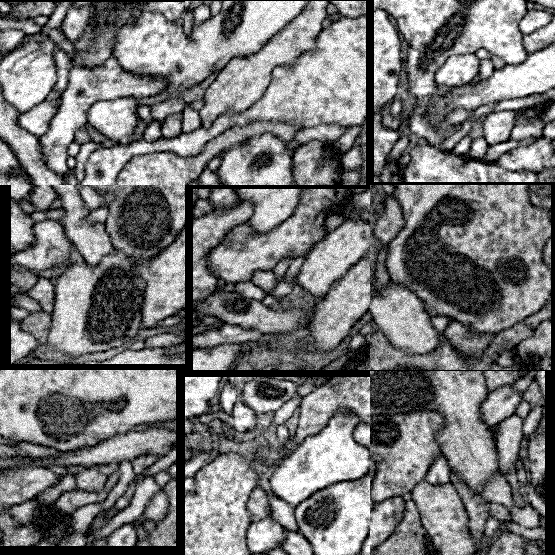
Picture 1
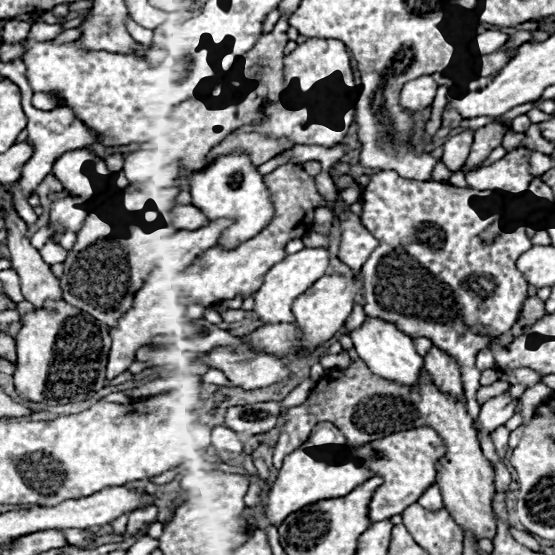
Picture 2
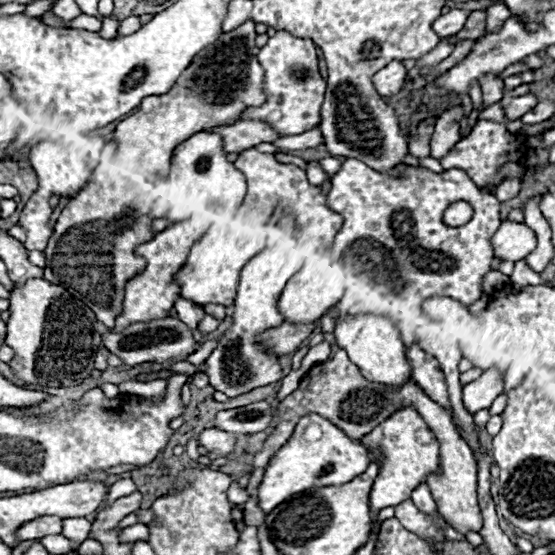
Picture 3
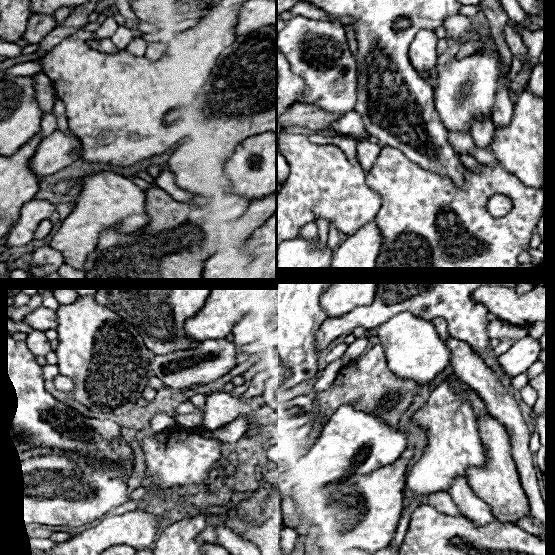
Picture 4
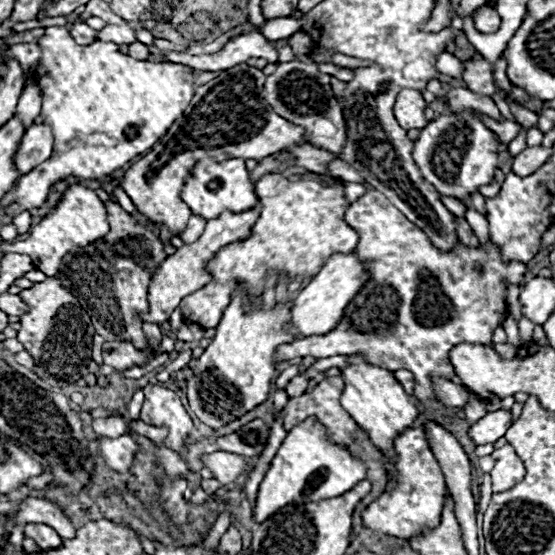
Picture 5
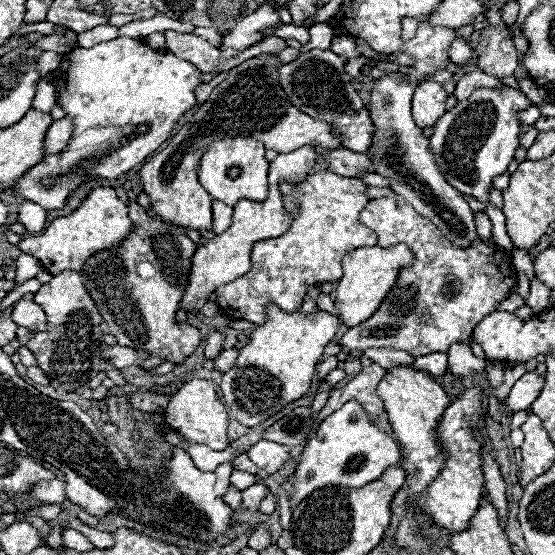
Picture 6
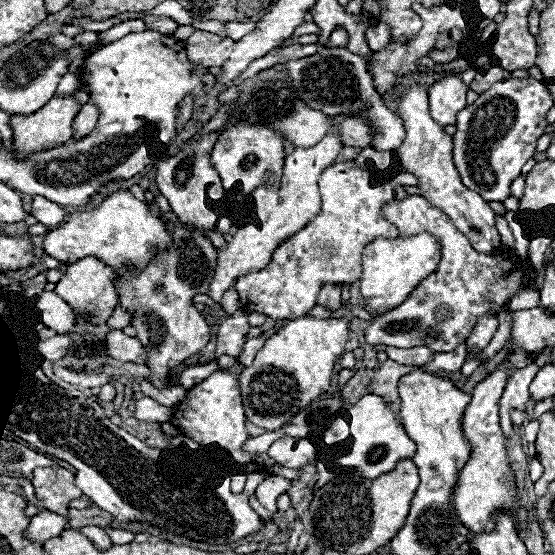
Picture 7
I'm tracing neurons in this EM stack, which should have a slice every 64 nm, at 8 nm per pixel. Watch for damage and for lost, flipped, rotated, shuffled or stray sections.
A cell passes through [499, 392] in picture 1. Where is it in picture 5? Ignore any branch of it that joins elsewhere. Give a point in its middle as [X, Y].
[487, 431]

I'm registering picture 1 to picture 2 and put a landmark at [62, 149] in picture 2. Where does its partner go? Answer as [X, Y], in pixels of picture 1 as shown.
[99, 104]

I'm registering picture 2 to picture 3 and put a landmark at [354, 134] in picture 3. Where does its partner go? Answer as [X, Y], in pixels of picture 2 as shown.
[387, 150]

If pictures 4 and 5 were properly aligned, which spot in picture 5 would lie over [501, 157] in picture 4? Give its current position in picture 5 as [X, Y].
[484, 216]

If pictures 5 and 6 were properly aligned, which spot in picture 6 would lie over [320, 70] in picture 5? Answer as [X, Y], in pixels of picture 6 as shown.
[340, 62]

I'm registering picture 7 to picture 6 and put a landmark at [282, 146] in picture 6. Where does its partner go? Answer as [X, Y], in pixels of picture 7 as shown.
[300, 140]

